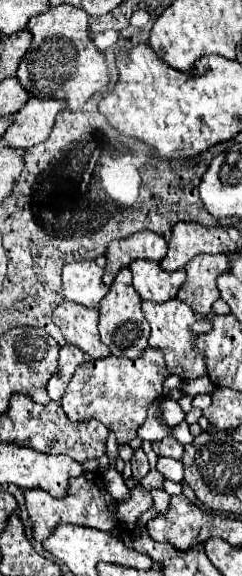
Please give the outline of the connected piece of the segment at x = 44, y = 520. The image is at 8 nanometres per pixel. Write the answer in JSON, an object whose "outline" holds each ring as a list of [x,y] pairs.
{"outline":[[[83,473],[81,477],[73,479],[69,483],[69,495],[65,499],[55,499],[49,493],[41,489],[27,489],[25,493],[25,505],[29,511],[29,517],[33,521],[33,537],[43,543],[59,523],[71,523],[71,525],[83,525],[83,527],[93,527],[101,531],[111,531],[117,525],[115,509],[117,501],[109,495],[105,489],[101,473]]]}

